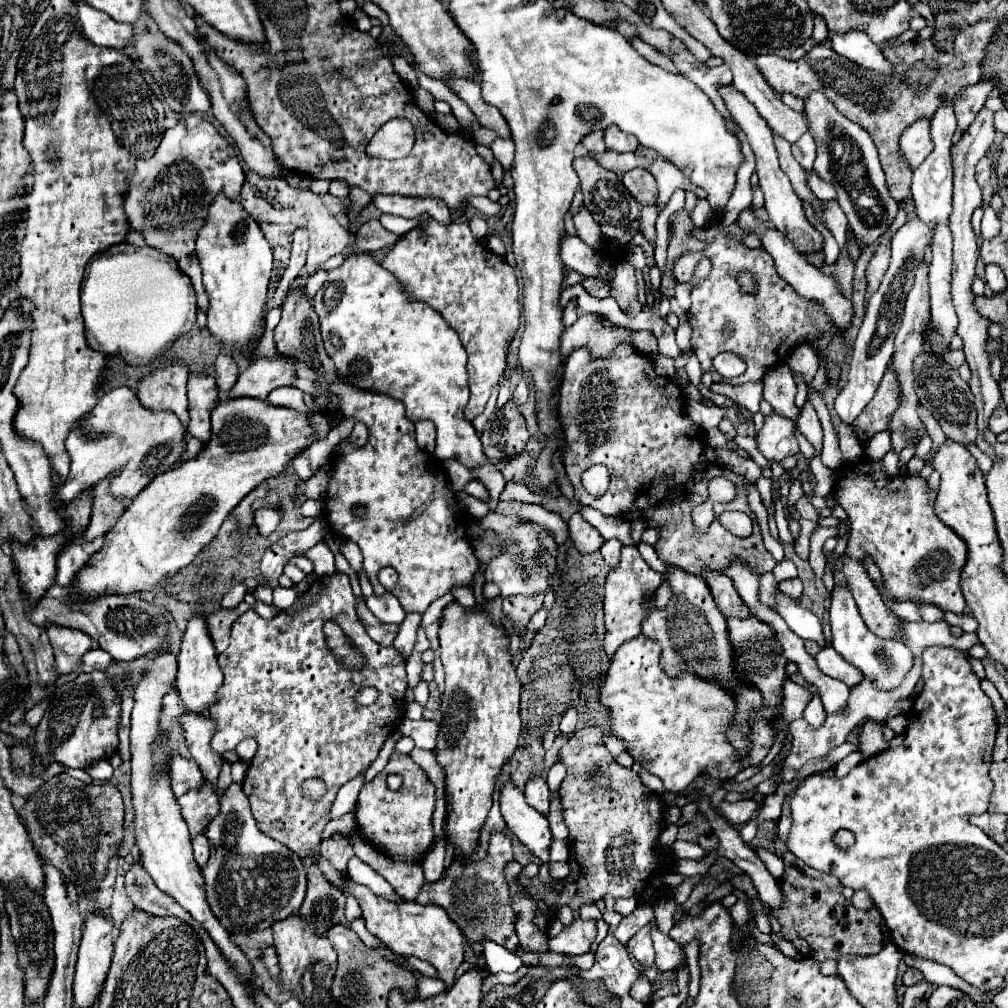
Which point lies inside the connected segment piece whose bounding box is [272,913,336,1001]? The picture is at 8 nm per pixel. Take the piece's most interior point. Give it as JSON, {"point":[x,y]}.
{"point":[297,944]}

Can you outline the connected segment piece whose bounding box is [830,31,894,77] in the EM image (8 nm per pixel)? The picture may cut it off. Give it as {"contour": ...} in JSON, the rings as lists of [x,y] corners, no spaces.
{"contour":[[[850,31],[850,33],[844,33],[844,35],[830,35],[830,41],[832,41],[832,49],[846,57],[848,61],[864,67],[864,69],[870,69],[870,71],[876,71],[884,77],[890,77],[892,75],[892,65],[888,65],[888,59],[882,55],[882,49],[870,41],[870,37],[862,31]]]}

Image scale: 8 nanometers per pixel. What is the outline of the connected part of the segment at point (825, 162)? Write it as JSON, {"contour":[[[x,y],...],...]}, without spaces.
{"contour":[[[814,91],[806,101],[808,103],[804,105],[804,113],[810,133],[816,141],[814,171],[820,175],[820,179],[836,187],[838,203],[846,213],[856,239],[860,239],[864,245],[872,245],[886,233],[886,227],[890,227],[898,213],[898,201],[894,201],[888,193],[874,141],[860,125],[840,115],[840,111],[836,111],[834,103],[830,103],[824,93]]]}

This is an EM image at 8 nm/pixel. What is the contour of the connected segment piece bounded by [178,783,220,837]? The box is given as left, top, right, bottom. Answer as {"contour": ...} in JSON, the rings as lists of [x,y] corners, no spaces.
{"contour":[[[204,783],[200,791],[188,791],[182,797],[178,797],[178,803],[182,807],[182,815],[188,823],[190,835],[196,837],[198,833],[204,831],[204,827],[218,815],[220,805],[218,805],[218,795]]]}

